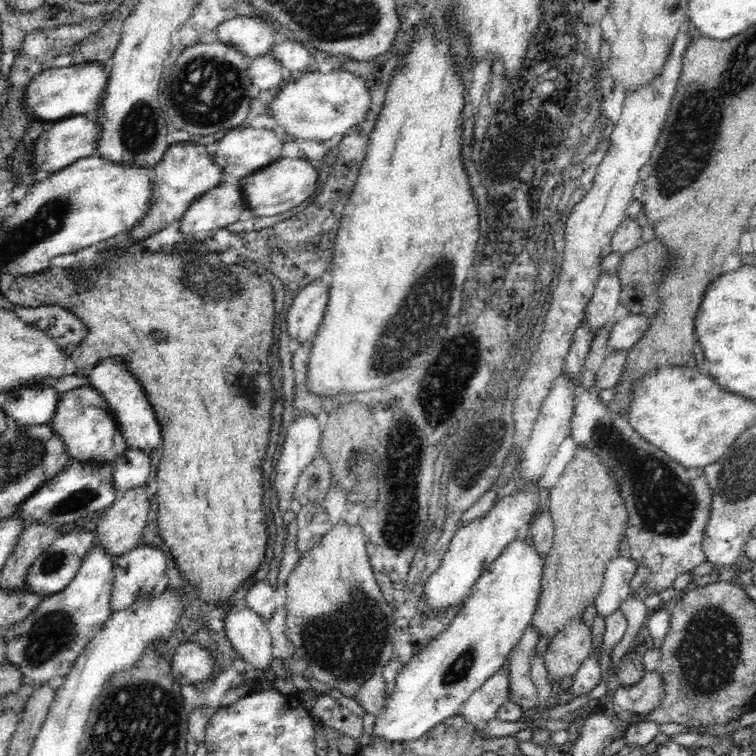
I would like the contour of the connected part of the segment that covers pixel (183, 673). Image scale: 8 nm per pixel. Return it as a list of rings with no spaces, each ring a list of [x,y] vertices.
[[[180,643],[171,660],[172,674],[182,687],[204,682],[212,676],[216,668],[214,658],[218,658],[216,653],[198,643]]]

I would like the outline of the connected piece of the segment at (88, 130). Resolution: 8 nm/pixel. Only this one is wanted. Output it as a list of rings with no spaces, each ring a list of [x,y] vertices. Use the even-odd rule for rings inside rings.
[[[76,115],[66,122],[52,124],[50,130],[44,130],[36,142],[36,154],[34,154],[34,168],[58,172],[81,158],[95,154],[95,144],[99,138],[99,126],[97,120],[88,119],[85,115]]]

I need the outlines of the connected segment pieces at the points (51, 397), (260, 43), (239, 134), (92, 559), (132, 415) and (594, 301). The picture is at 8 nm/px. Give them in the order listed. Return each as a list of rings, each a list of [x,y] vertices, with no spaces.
[[[31,384],[5,392],[5,402],[1,409],[10,422],[18,425],[38,425],[48,423],[54,416],[61,394],[52,386]]]
[[[231,15],[215,29],[220,44],[238,49],[251,59],[266,54],[278,42],[274,42],[276,30],[264,20]]]
[[[236,127],[225,132],[225,135],[212,147],[213,160],[218,168],[226,174],[232,174],[239,180],[243,180],[253,172],[276,162],[284,148],[282,137],[270,129],[256,129],[254,127]]]
[[[94,543],[83,556],[74,581],[64,591],[45,595],[36,612],[4,631],[7,642],[5,660],[21,670],[25,682],[40,687],[52,678],[63,679],[86,645],[105,627],[111,615],[114,560],[102,543]]]
[[[114,355],[103,359],[93,369],[87,371],[87,379],[89,384],[96,387],[109,403],[110,410],[113,411],[113,415],[117,419],[117,426],[121,429],[128,449],[138,448],[138,450],[149,453],[155,449],[161,449],[163,442],[161,425],[158,422],[156,411],[153,409],[152,403],[149,402],[144,387],[141,386],[136,375],[128,369],[124,357]]]
[[[601,270],[600,278],[594,288],[594,294],[590,298],[584,318],[581,324],[587,324],[591,328],[591,333],[596,336],[600,328],[608,322],[615,322],[616,308],[619,304],[621,295],[621,284],[617,271],[603,272]]]

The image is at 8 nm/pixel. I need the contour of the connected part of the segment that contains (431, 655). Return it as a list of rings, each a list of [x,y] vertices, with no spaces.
[[[526,535],[526,538],[521,541],[516,539],[510,542],[504,552],[478,578],[472,590],[472,597],[451,619],[446,630],[440,631],[418,654],[410,658],[410,662],[402,666],[402,670],[398,670],[398,676],[392,687],[394,692],[387,695],[386,705],[376,714],[378,718],[376,718],[374,734],[380,738],[374,740],[388,743],[410,742],[425,736],[447,718],[460,714],[468,697],[506,664],[510,653],[522,638],[524,630],[530,626],[541,596],[544,565],[542,555],[536,553],[532,545],[532,535]]]

